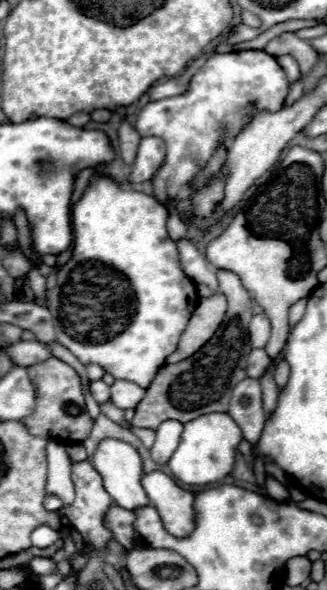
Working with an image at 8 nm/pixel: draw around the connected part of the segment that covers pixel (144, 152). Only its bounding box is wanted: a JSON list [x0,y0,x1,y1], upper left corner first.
[130,137,166,181]

